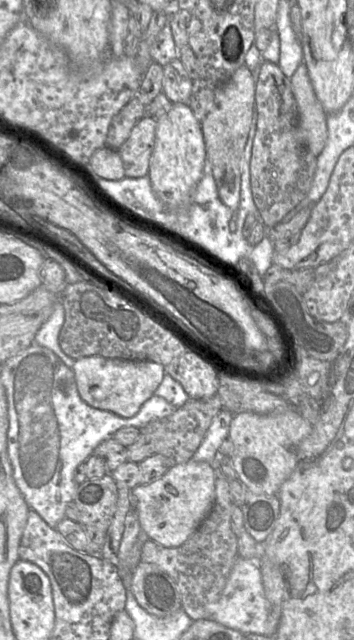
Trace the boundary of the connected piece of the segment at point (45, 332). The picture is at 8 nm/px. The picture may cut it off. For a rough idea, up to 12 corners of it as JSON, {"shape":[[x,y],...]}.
{"shape":[[58,296],[52,314],[36,333],[34,343],[50,349],[66,366],[77,359],[59,345],[64,308]]}

